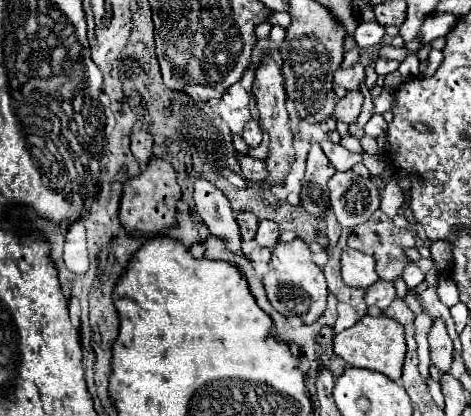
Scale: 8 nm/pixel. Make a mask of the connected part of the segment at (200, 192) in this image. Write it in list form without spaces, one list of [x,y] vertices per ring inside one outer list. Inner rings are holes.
[[[198,179],[194,183],[194,205],[196,205],[196,213],[200,215],[208,231],[212,235],[224,237],[228,241],[228,249],[234,253],[240,253],[236,217],[224,193],[214,183]]]

